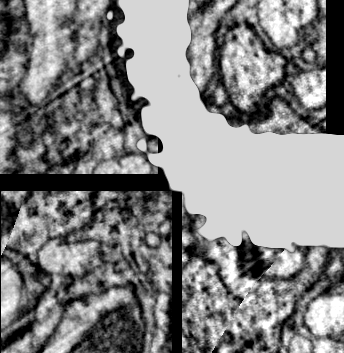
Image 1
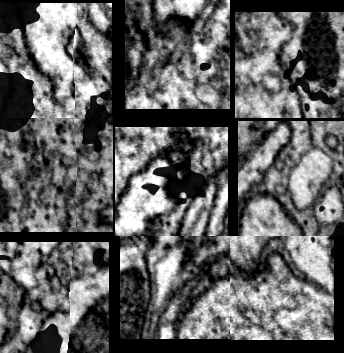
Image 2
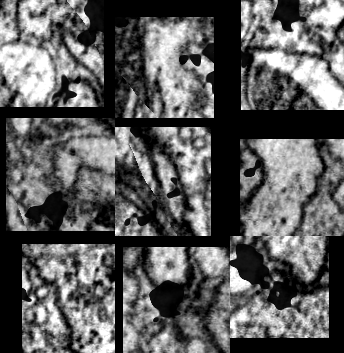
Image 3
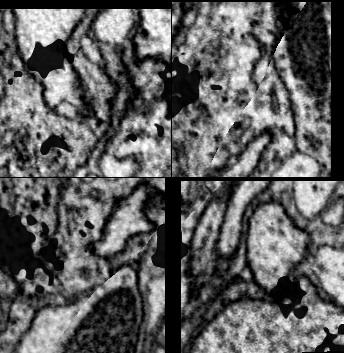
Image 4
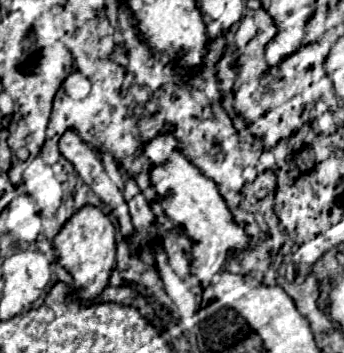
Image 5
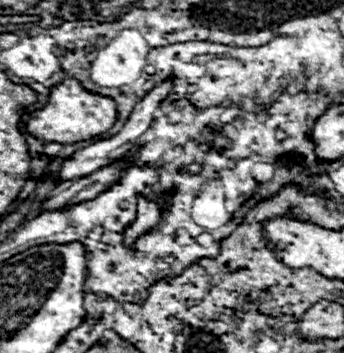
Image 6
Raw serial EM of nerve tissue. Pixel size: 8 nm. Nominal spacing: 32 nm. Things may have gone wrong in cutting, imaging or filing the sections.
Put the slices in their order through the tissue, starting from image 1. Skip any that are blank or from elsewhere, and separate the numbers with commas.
1, 3, 6, 4, 2, 5

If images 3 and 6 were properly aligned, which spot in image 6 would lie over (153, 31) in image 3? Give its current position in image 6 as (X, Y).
(330, 27)

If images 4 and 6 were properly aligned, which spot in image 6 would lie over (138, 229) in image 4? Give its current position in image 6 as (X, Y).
(138, 203)

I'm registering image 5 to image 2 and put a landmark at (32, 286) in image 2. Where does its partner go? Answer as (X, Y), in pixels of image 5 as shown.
(303, 263)

